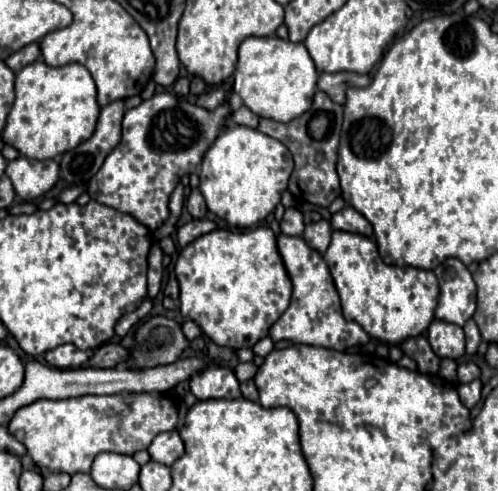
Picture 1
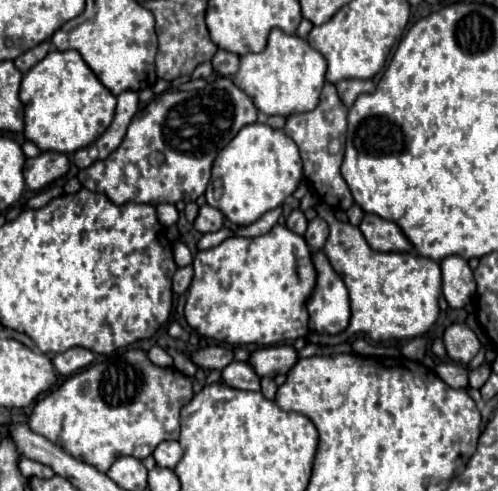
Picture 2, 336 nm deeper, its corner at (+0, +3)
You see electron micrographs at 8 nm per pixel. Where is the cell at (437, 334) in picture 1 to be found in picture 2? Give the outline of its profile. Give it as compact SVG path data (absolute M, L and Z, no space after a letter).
M454 323L444 331L444 345L448 349L448 357L462 365L468 365L480 349L476 333L464 323Z

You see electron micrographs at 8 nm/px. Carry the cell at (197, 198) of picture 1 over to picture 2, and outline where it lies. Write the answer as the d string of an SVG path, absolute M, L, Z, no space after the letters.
M204 205L200 207L200 213L198 213L198 219L194 221L194 229L198 229L200 233L214 233L218 229L222 229L224 225L224 215L210 207L210 205Z

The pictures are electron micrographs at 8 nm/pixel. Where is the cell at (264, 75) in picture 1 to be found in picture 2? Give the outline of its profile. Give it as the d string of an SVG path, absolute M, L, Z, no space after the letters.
M272 29L268 47L262 53L246 53L240 57L240 69L234 75L234 83L250 95L256 109L266 115L294 115L312 111L318 105L320 91L324 87L326 61L322 53L316 53L306 39L288 35L280 29Z

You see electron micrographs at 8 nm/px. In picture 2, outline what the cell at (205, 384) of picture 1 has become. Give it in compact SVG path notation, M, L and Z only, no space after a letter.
M232 361L228 367L222 369L222 379L230 387L236 389L250 389L250 391L260 391L260 377L252 369L250 363L240 363Z

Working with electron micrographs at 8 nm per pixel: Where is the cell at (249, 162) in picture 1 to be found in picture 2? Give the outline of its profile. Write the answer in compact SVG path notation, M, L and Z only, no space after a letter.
M246 125L218 153L212 167L212 179L220 179L224 191L220 199L214 199L214 185L210 183L206 191L208 205L220 209L224 217L238 227L252 225L266 211L276 209L288 195L296 191L302 179L302 159L298 153L298 145L284 131L272 129L270 125Z

